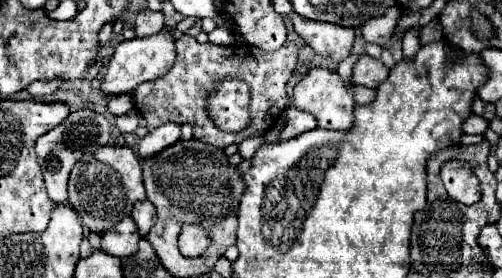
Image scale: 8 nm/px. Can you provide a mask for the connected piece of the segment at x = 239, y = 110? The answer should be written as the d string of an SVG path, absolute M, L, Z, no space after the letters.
M220 80L216 92L208 96L208 116L223 131L239 132L249 124L250 88L244 80Z

